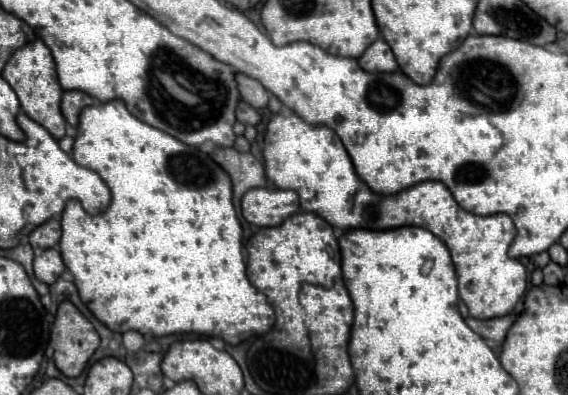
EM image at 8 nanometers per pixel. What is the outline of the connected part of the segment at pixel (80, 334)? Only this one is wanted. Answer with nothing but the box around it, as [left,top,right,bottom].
[50,300,100,376]

